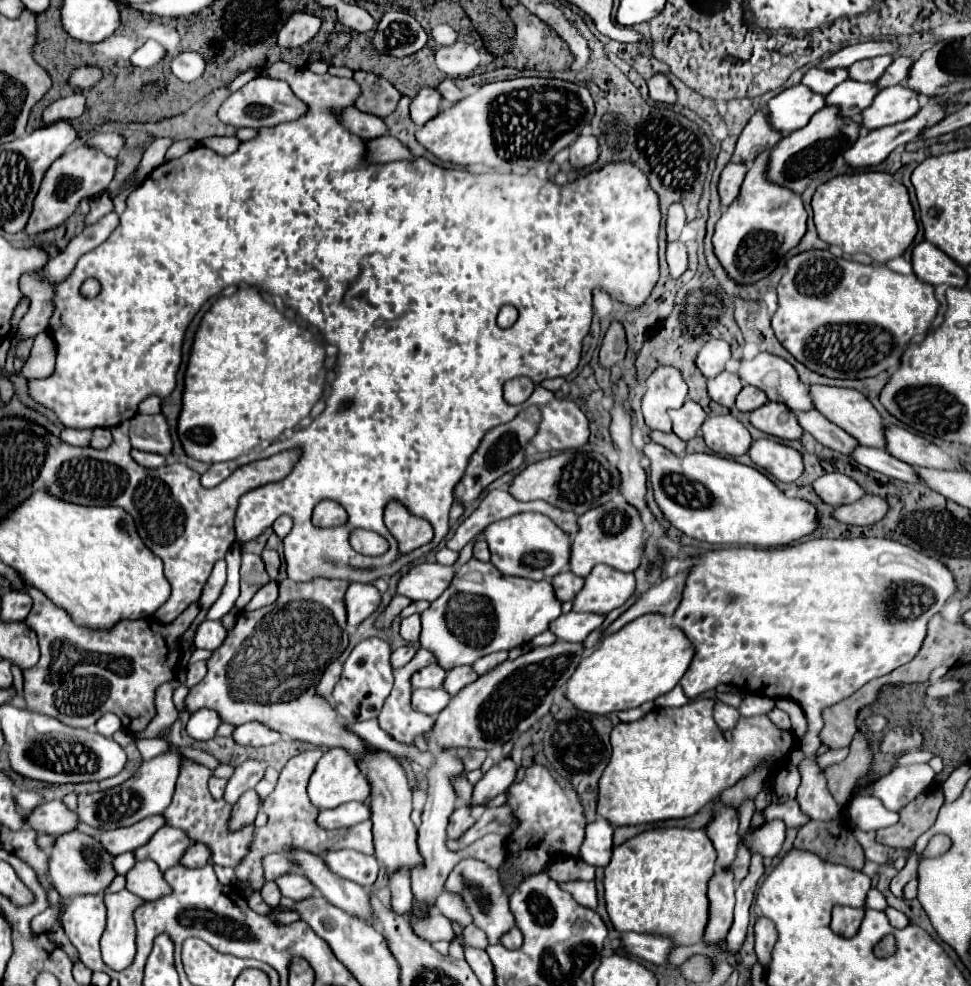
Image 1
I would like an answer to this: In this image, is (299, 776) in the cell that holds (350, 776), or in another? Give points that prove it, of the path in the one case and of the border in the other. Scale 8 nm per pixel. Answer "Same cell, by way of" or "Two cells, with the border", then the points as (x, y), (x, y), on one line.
Two cells, with the border (320, 811), (311, 804), (306, 789), (310, 777), (315, 771), (315, 766), (323, 757), (324, 751)

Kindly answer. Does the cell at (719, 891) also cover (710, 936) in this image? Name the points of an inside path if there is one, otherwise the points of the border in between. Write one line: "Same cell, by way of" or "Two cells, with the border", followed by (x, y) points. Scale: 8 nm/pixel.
Same cell, by way of (718, 914)

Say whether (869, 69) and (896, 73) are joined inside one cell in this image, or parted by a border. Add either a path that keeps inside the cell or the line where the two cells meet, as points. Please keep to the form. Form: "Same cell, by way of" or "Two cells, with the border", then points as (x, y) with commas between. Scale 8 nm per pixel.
Two cells, with the border (876, 82), (877, 80), (880, 80), (880, 77), (883, 76), (883, 74), (887, 71), (887, 68), (889, 68), (889, 66), (893, 64), (895, 56)

